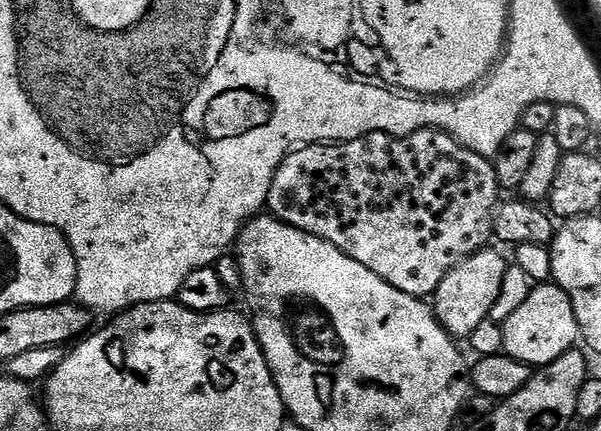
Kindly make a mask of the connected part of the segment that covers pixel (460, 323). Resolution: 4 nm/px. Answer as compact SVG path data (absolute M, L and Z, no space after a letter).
M485 248L469 258L463 258L430 296L432 313L453 339L467 340L478 324L489 321L488 313L490 308L494 308L494 300L498 300L498 291L502 289L502 280L506 280L510 265L507 257L504 259L498 251L492 249Z

